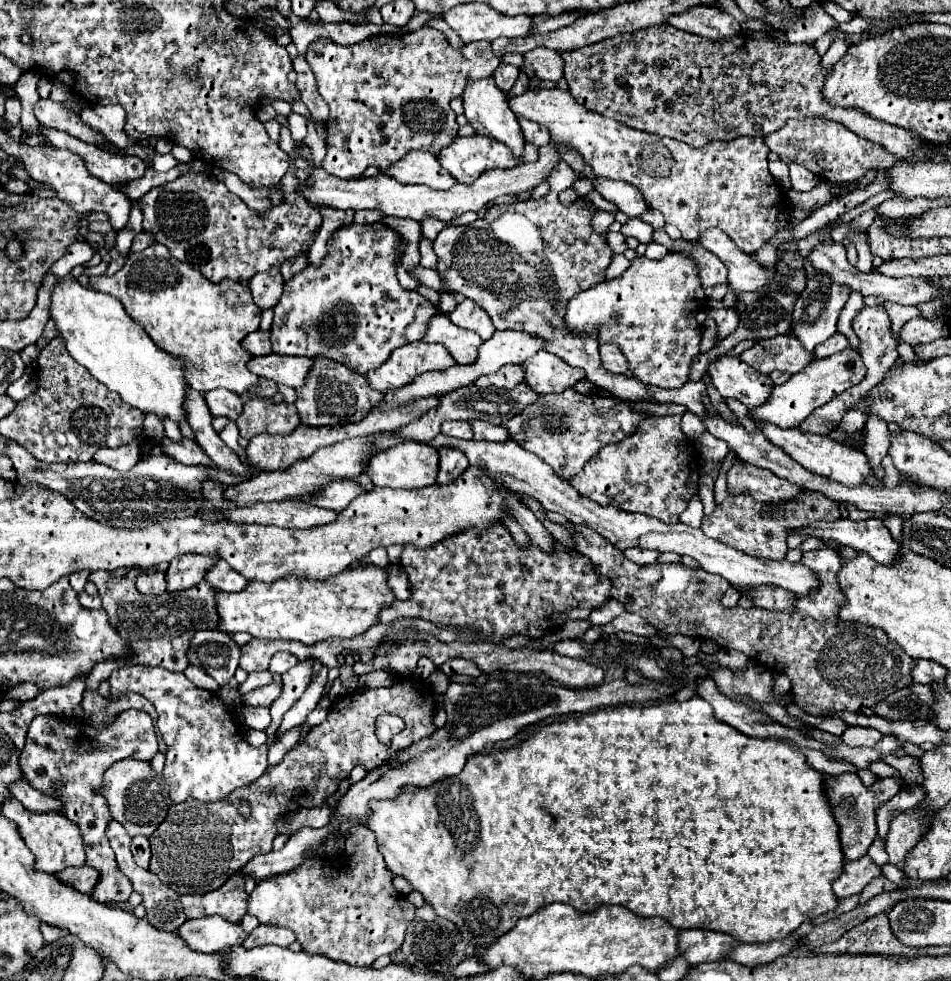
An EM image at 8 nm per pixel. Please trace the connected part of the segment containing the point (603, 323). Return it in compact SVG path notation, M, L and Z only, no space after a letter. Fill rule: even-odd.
M669 252L661 260L649 260L643 256L631 260L631 266L619 278L601 282L573 296L567 302L565 326L571 334L597 334L599 344L607 344L607 342L617 344L621 352L627 356L629 370L637 376L637 380L661 388L681 388L689 380L689 366L693 356L699 354L699 344L701 344L703 330L695 320L701 308L697 296L705 298L705 292L695 272L695 264L691 264L691 260L675 252Z

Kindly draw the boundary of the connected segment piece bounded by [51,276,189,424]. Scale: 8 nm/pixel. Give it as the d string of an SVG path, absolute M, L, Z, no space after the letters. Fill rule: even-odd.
M71 276L59 278L51 296L51 318L61 338L65 338L69 354L101 384L117 392L123 402L139 408L143 414L155 414L159 420L173 420L175 424L187 420L185 400L189 382L185 378L185 358L157 348L149 334L127 316L119 300L85 288Z

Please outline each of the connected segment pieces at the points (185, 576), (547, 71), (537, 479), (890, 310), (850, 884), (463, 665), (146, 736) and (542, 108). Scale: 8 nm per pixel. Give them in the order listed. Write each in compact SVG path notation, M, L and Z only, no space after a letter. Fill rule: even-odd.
M181 556L169 564L167 576L167 592L187 590L203 580L203 568L211 568L217 560L203 560L203 556Z
M539 46L525 54L523 70L527 72L529 78L537 74L541 80L559 82L563 78L563 58L559 52Z
M439 434L429 442L431 448L441 450L441 448L455 448L461 450L469 464L475 468L481 468L487 472L495 482L503 484L505 488L513 492L523 492L533 496L535 500L541 502L545 510L559 512L573 524L585 524L589 528L595 528L601 536L611 540L615 548L625 550L631 546L641 546L641 548L655 548L659 552L677 552L681 556L691 556L695 558L703 570L711 574L719 574L725 580L729 580L733 586L755 586L755 584L775 584L781 588L787 588L795 594L807 594L811 588L815 588L815 574L803 566L803 564L789 564L787 560L777 562L769 558L751 558L731 546L719 544L717 540L711 540L709 536L703 534L701 528L691 528L687 524L665 524L657 518L649 518L643 514L627 514L615 506L599 506L597 502L581 496L567 480L561 480L551 472L543 460L539 460L535 454L523 450L519 444L513 440L505 442L477 442L477 440L459 440L447 434Z
M883 302L883 308L885 312L889 314L891 318L891 324L893 324L893 338L899 342L899 328L909 322L911 318L919 316L919 310L915 306L899 306L895 302Z
M863 856L859 860L847 860L843 866L843 874L833 882L833 892L837 898L861 894L861 890L879 874L881 868L869 856Z
M451 658L451 660L447 660L441 666L441 672L445 672L447 676L453 676L453 674L461 676L461 674L465 674L465 676L471 676L471 678L479 678L483 674L477 664L471 664L471 660L465 660L465 658Z
M125 710L113 722L105 726L93 726L87 720L61 718L61 716L35 716L25 748L21 752L21 770L27 782L45 796L57 796L63 804L63 816L75 822L81 830L85 842L85 864L99 872L99 882L95 884L91 898L101 904L123 904L129 900L133 888L127 876L119 872L115 854L111 852L107 840L107 828L113 820L107 800L103 796L103 774L123 758L153 760L157 754L157 736L153 728L153 718L141 710Z
M559 88L527 90L519 96L507 94L507 102L517 118L545 126L551 132L551 142L563 142L581 152L595 176L637 186L649 206L659 210L667 224L681 230L683 240L695 242L695 236L703 228L719 226L739 250L753 254L777 232L775 220L783 208L783 196L779 184L767 170L765 136L711 142L703 150L679 140L633 130L589 112L569 92Z

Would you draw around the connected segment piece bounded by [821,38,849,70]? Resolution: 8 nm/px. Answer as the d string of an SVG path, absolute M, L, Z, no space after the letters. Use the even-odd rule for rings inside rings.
M837 38L837 40L831 44L831 48L825 52L825 56L821 58L821 62L823 62L821 66L823 66L825 70L829 70L829 68L843 56L843 52L847 52L847 46L849 46L849 44L847 44L843 38Z

